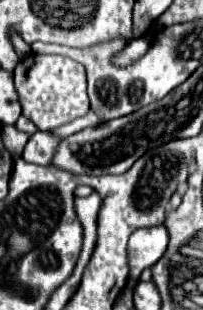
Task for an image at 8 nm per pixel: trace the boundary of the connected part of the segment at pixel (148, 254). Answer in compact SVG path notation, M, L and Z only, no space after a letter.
M163 225L137 229L129 237L129 247L127 247L129 279L139 279L144 269L155 265L165 253L167 243L169 235Z

